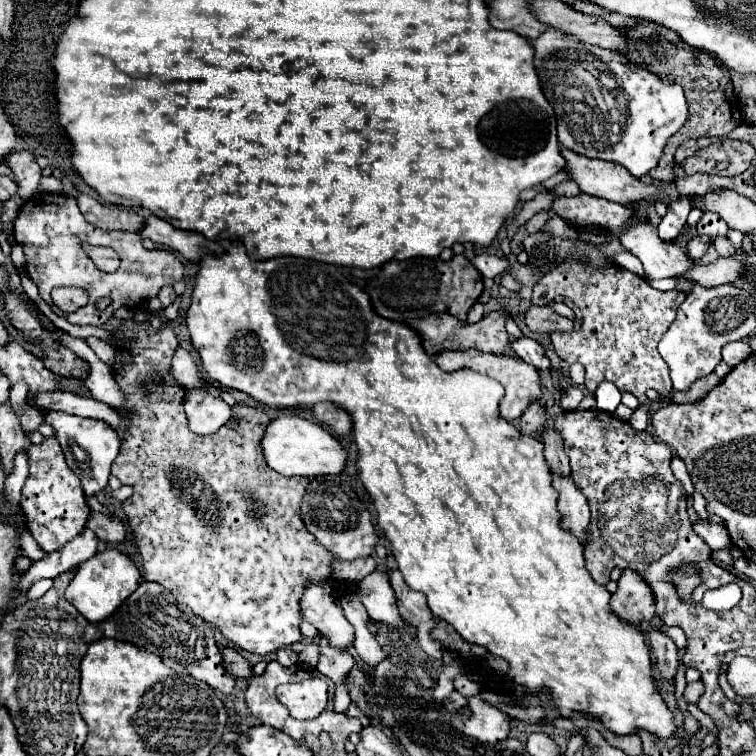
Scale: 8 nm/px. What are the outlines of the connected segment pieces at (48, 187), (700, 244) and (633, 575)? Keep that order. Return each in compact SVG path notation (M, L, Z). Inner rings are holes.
M43 176L39 190L45 190L45 192L61 192L63 190L63 180L59 180L55 176L47 176L47 178Z
M693 236L687 242L687 256L691 260L699 260L707 252L709 246L711 246L711 238L707 238L707 236Z
M629 568L623 570L609 604L615 616L629 624L645 624L655 616L655 600L651 588L643 582L643 578L639 578L637 572Z

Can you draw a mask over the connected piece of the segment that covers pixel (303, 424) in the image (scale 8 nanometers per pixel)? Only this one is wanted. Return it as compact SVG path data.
M279 416L271 420L261 440L263 458L269 468L283 476L325 476L339 474L347 460L347 450L319 424L299 416Z

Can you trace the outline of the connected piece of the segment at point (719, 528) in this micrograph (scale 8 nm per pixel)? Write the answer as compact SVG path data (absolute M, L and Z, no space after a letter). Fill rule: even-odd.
M698 520L693 525L694 532L703 538L711 550L727 548L731 544L731 538L723 524L712 524L708 520Z

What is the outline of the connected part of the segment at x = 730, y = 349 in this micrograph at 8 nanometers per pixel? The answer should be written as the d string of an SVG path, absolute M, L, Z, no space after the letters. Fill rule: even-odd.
M733 342L723 346L723 362L727 362L731 368L737 366L739 362L747 360L753 354L751 346L747 342Z

